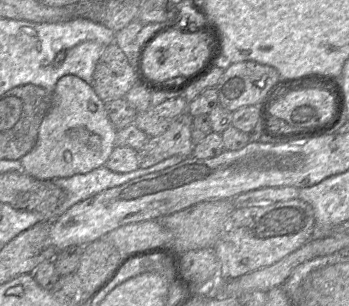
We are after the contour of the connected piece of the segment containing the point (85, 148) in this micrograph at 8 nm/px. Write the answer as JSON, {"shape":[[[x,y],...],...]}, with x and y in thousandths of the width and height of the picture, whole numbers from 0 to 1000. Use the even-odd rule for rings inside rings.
{"shape":[[[201,242],[186,245],[166,261],[160,284],[152,297],[149,343],[115,408],[112,431],[109,431],[109,454],[106,454],[100,477],[95,480],[95,487],[86,497],[80,497],[72,510],[66,510],[57,520],[57,526],[63,533],[63,546],[66,546],[66,562],[72,562],[77,572],[83,572],[100,585],[109,585],[109,588],[158,588],[166,582],[189,582],[189,578],[203,578],[203,575],[212,575],[221,569],[252,565],[252,562],[258,562],[275,549],[284,549],[289,542],[298,542],[304,536],[324,487],[332,480],[332,438],[335,438],[335,425],[321,408],[321,402],[304,369],[301,333],[292,330],[281,317],[281,310],[272,304],[264,281],[258,275],[252,275],[249,268],[244,268],[238,258],[232,258],[215,245],[201,245]]]}

